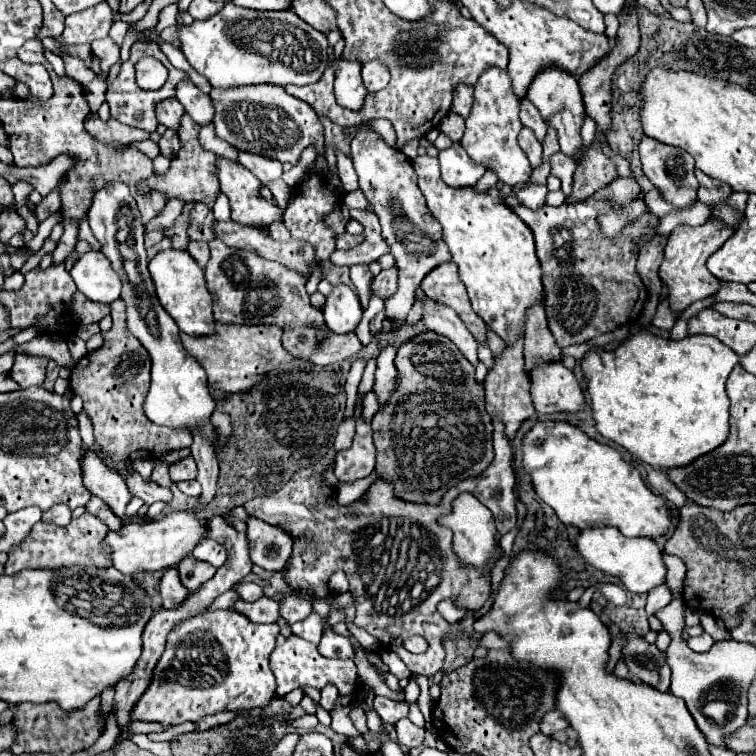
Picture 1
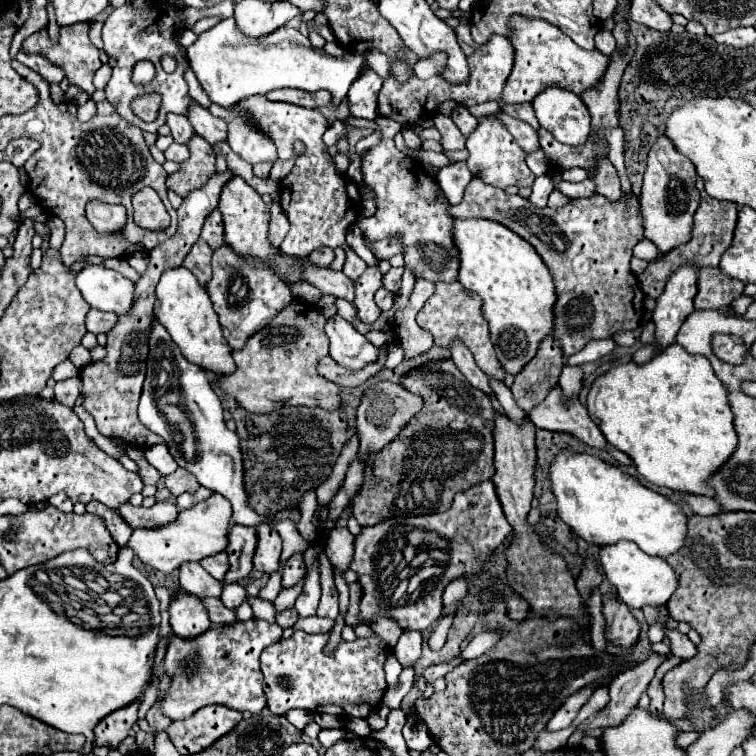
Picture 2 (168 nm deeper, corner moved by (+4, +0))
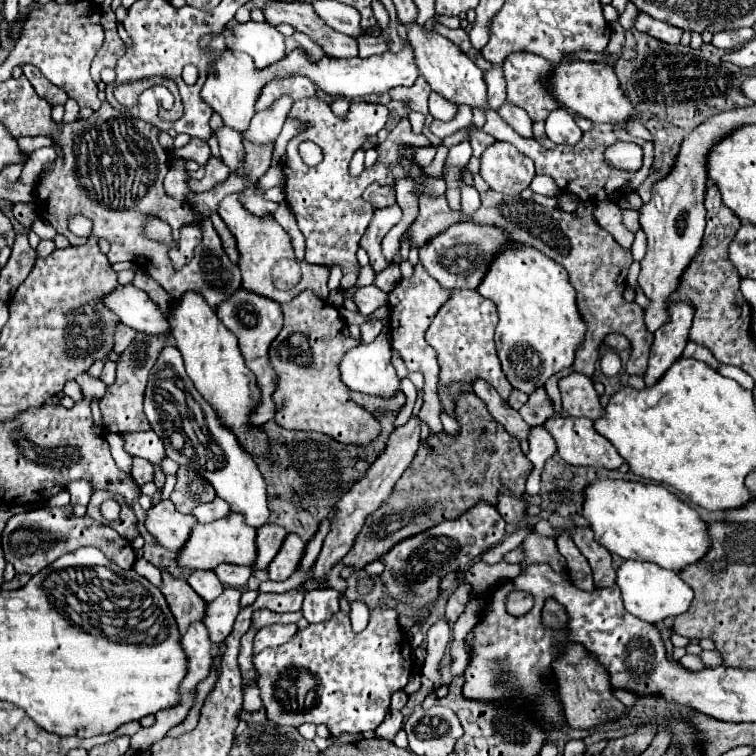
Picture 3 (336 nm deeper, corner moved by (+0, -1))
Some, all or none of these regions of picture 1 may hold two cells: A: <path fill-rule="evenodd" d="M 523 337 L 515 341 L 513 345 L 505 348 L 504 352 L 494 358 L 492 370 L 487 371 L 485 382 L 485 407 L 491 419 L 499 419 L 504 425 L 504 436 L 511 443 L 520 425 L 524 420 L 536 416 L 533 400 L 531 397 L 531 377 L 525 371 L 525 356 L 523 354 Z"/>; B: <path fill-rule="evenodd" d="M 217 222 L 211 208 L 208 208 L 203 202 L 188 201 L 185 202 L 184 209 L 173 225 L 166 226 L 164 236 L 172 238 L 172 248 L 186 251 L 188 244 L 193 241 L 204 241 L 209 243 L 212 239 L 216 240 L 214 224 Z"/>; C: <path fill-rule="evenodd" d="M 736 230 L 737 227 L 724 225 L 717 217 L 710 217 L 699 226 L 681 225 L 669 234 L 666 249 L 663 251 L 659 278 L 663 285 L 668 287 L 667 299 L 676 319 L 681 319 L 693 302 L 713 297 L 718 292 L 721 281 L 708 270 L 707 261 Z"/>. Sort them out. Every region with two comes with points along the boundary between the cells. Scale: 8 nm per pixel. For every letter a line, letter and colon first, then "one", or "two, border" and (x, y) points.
A: one
B: two, border (197, 202), (189, 213), (187, 233), (191, 239)
C: one

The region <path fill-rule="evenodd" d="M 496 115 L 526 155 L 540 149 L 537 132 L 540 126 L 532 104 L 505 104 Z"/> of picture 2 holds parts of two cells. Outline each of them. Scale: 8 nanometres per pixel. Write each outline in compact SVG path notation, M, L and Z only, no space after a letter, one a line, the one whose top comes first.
M505 104L503 105L502 110L509 116L513 116L513 118L518 118L523 122L526 122L526 124L532 126L534 130L540 129L532 104Z
M497 111L498 119L506 126L512 138L522 148L526 155L530 155L540 149L539 136L537 130L518 118L509 116L505 111Z

